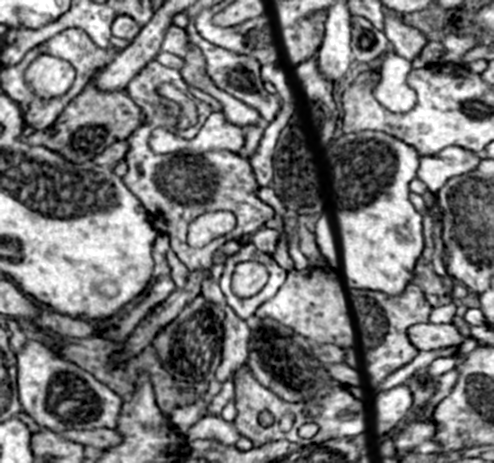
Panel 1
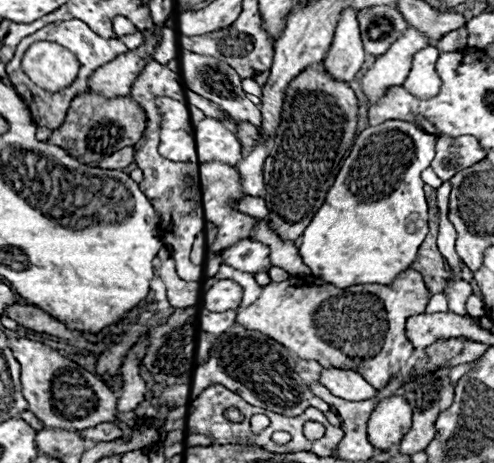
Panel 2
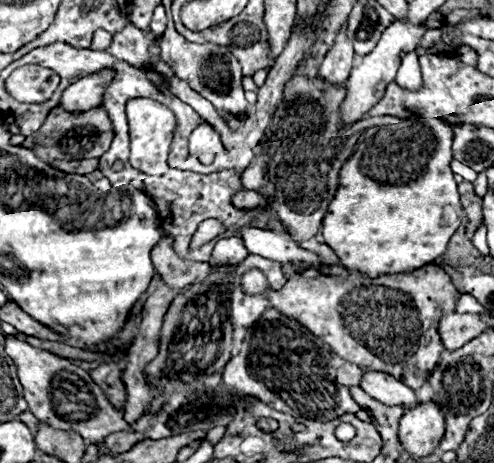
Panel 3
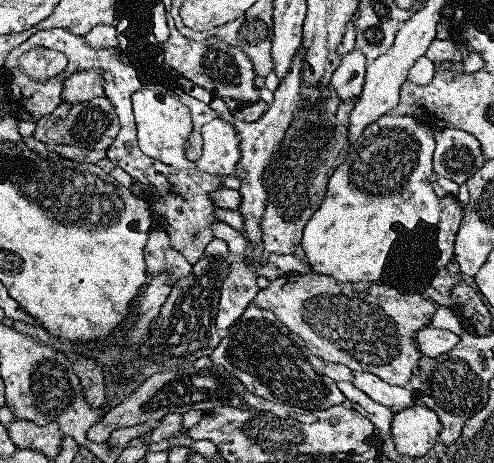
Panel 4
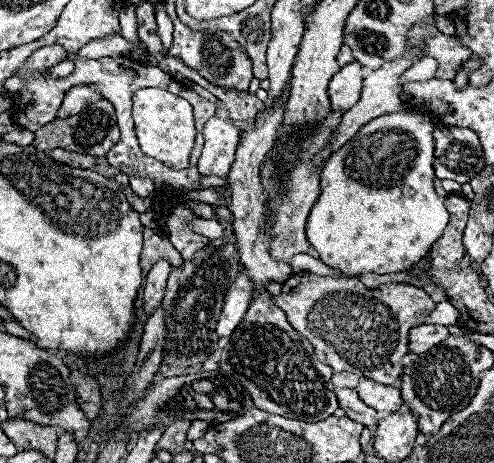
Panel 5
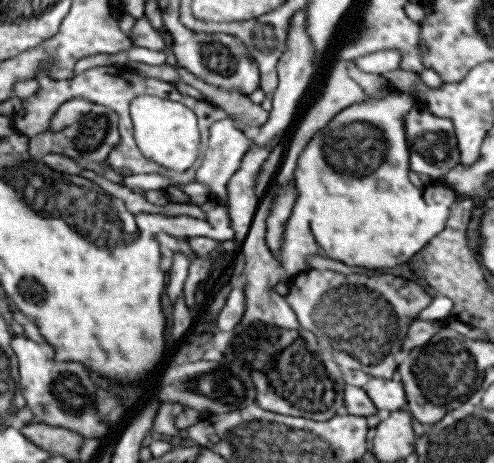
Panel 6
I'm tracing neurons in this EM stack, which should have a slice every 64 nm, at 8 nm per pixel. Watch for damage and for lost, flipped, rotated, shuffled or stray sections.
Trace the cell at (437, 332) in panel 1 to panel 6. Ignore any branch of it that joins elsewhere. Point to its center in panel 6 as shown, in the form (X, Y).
(420, 332)

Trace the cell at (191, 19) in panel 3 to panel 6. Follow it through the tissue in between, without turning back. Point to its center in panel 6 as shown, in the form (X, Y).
(222, 5)

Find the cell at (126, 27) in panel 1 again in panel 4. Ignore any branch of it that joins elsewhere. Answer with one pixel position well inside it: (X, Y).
(105, 36)

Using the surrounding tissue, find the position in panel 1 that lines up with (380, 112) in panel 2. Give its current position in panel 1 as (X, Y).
(356, 120)

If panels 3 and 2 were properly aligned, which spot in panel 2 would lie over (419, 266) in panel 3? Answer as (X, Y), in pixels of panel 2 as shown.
(389, 273)

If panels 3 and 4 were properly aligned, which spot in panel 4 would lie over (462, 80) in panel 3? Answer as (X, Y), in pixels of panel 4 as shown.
(475, 81)

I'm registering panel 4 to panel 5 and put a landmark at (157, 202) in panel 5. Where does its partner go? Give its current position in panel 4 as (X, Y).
(161, 198)

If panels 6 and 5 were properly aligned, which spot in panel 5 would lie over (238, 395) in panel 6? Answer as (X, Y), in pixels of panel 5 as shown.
(238, 402)

